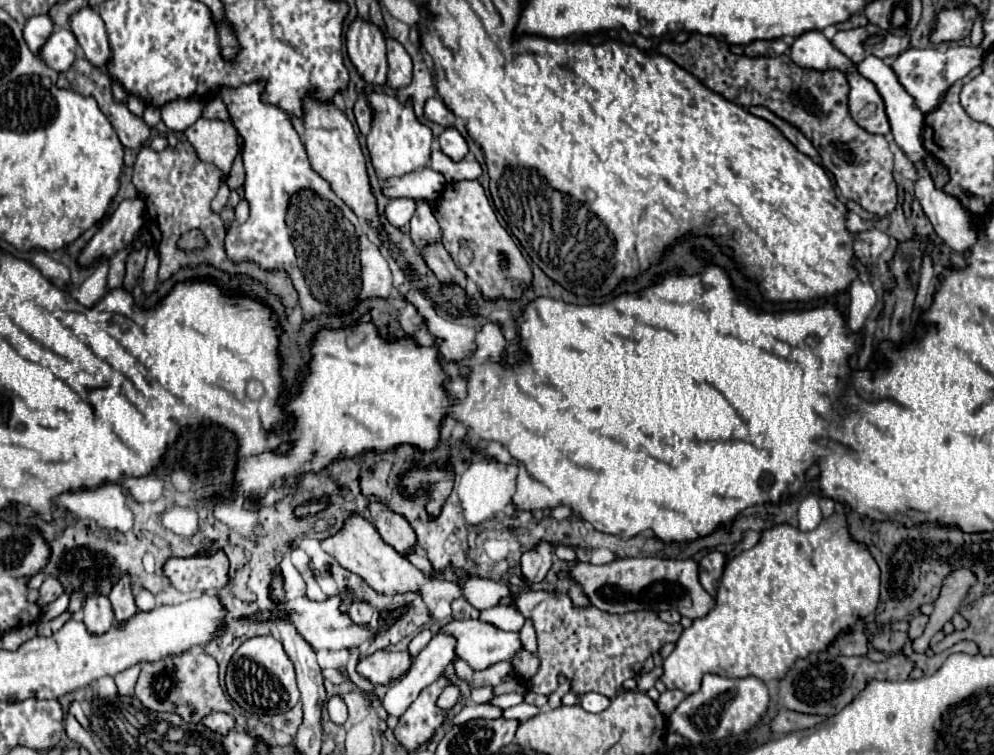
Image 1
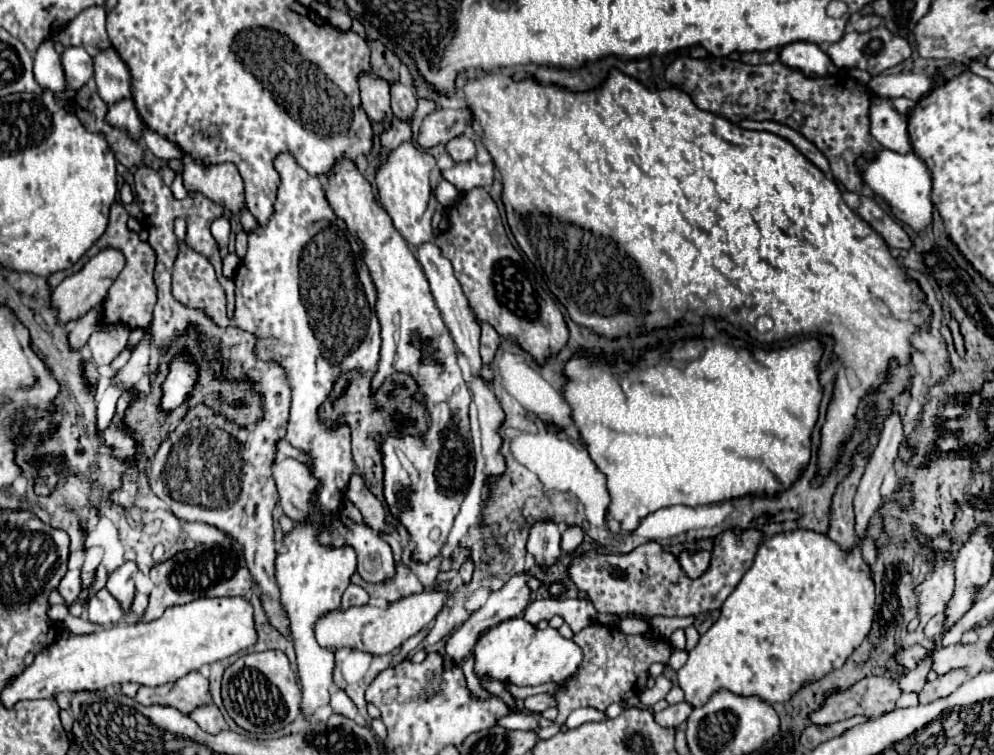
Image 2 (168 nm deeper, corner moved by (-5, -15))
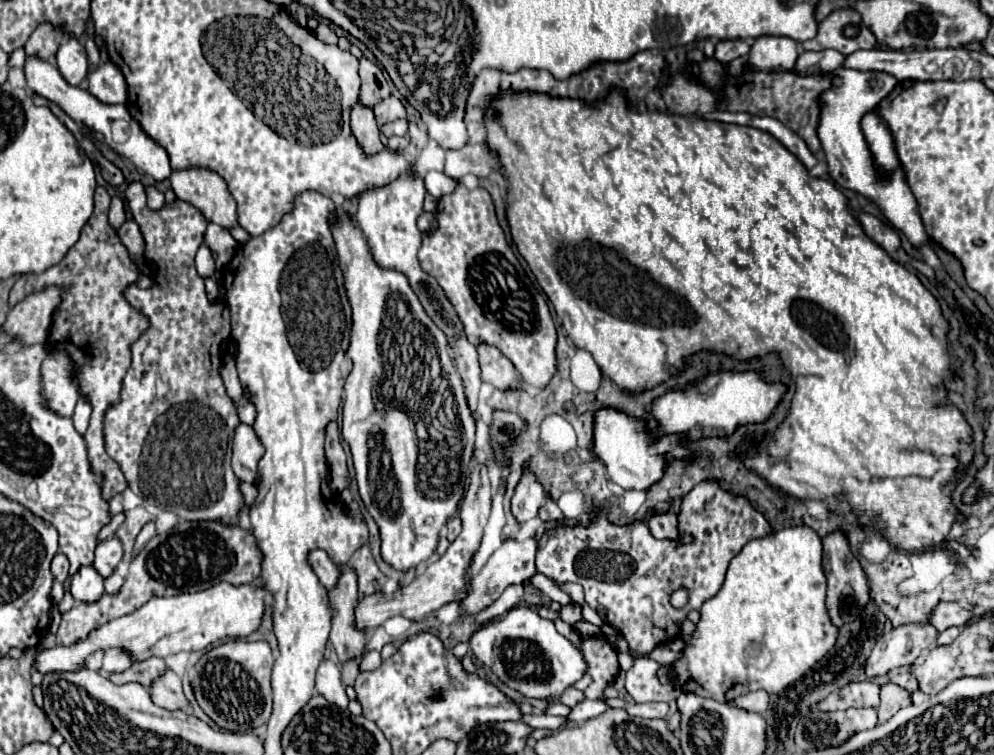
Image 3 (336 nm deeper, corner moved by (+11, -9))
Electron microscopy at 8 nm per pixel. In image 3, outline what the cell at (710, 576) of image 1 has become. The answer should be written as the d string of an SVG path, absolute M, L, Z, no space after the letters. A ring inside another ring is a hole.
M672 511L666 515L652 515L648 519L648 527L656 539L670 539L670 541L686 543L680 529L678 529L678 519Z

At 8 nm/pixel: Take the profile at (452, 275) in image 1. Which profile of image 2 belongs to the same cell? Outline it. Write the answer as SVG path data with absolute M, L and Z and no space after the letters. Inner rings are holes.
M480 323L482 327L482 339L480 339L480 355L482 355L482 361L484 365L492 365L494 361L494 355L502 343L502 337L486 323Z

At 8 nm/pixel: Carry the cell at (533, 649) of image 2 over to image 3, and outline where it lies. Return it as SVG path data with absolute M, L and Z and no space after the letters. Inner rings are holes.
M512 607L500 621L490 621L482 625L470 637L470 649L474 657L486 667L490 667L492 673L504 685L508 685L510 689L518 691L524 697L534 697L534 699L544 699L550 695L556 697L556 693L562 693L586 673L586 663L582 653L556 631L552 621L542 619L536 611L528 607ZM518 639L520 639L520 649L516 647ZM506 643L512 645L510 647L512 655L506 655L506 663L504 663Z

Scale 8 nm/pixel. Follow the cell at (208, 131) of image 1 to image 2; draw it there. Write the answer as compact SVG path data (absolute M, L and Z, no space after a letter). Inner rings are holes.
M184 155L184 187L200 191L204 197L220 203L232 215L240 215L244 209L244 181L232 163L222 165L198 165Z

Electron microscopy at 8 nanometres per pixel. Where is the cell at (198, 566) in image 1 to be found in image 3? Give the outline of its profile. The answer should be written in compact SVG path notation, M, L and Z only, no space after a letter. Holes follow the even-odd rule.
M180 521L174 533L156 535L140 549L140 553L132 559L130 573L116 597L106 593L96 605L76 603L68 613L64 613L58 637L62 645L70 645L72 641L86 637L96 625L134 613L154 595L168 597L196 593L222 581L232 585L252 583L260 575L260 561L262 553L258 551L254 535L242 527L228 527L218 521Z

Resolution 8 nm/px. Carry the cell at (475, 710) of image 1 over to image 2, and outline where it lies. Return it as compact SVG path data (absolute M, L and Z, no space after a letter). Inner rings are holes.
M512 713L504 719L500 719L498 725L506 727L506 729L534 729L534 731L540 729L540 725L532 713Z

